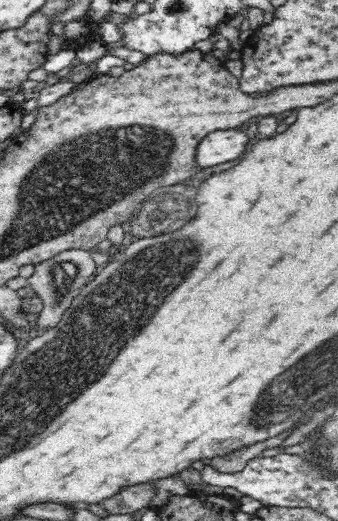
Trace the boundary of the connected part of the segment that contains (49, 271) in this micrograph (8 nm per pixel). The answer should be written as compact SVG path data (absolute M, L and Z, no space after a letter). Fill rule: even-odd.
M81 249L62 251L55 257L34 265L34 273L26 280L31 289L35 291L36 296L43 302L43 309L31 317L32 324L36 325L37 329L42 332L55 327L61 321L65 310L71 307L73 299L79 295L81 288L87 285L99 270L100 268L95 265L91 258L91 251Z

